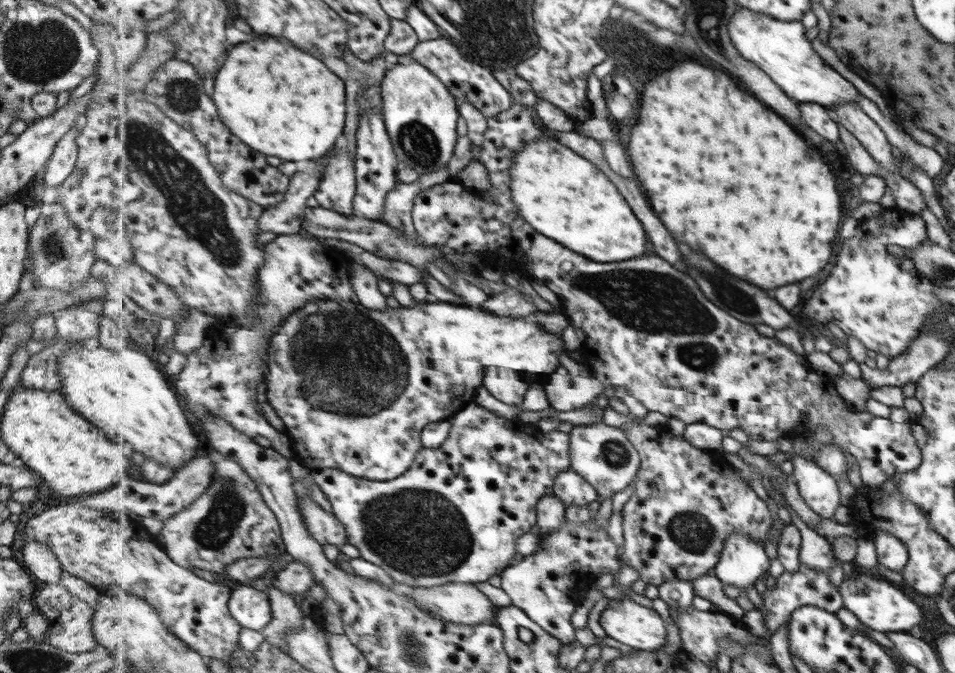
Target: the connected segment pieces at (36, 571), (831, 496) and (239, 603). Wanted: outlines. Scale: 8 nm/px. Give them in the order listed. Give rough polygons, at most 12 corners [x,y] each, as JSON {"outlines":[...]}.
{"outlines":[[[26,542],[21,560],[37,580],[59,582],[62,568],[52,552]],[[797,455],[792,480],[803,502],[821,519],[839,503],[836,478]],[[236,585],[229,608],[240,625],[262,631],[272,621],[267,591]]]}

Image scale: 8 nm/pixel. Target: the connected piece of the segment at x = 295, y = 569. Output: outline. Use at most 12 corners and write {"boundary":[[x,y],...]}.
{"boundary":[[292,559],[274,585],[289,595],[307,594],[316,579],[302,560]]}

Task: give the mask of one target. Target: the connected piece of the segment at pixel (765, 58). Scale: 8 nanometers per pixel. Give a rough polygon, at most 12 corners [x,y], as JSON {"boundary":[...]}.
{"boundary":[[739,4],[737,50],[789,98],[827,110],[855,88],[811,50],[799,20]]}

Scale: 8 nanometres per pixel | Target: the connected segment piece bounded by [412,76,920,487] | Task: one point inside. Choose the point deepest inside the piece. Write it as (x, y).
(648, 327)

